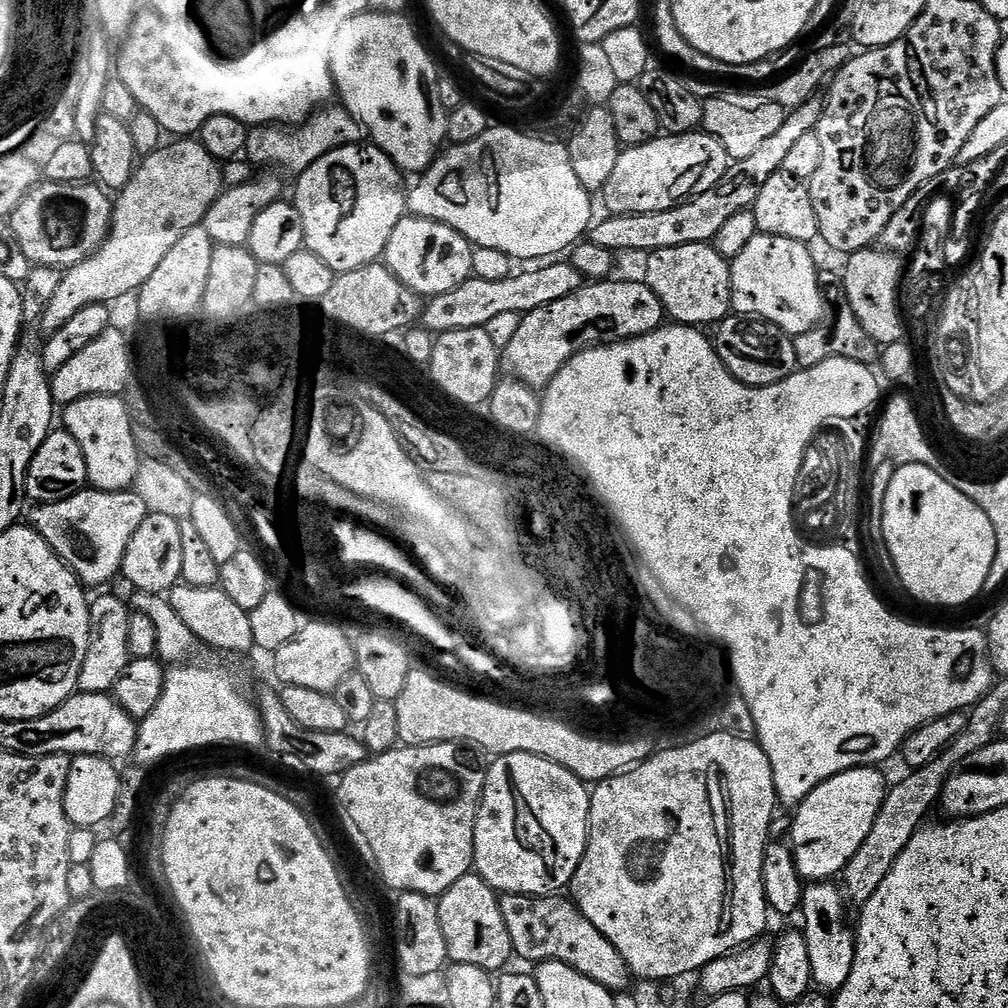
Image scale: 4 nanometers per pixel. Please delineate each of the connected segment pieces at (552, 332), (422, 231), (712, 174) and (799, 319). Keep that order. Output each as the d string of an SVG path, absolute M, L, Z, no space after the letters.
M616 279L585 283L584 287L570 294L570 298L558 298L558 302L550 302L550 306L538 306L538 310L523 313L508 345L503 345L503 371L527 388L543 390L558 370L562 370L562 366L569 364L580 352L657 332L666 320L658 294L650 290L647 282L639 279Z
M408 214L394 226L382 260L411 292L421 298L431 298L454 290L473 275L473 251L473 245L458 230L437 220Z
M697 130L681 136L661 134L645 144L634 144L621 151L614 171L602 190L604 204L613 216L654 214L670 210L698 194L716 187L726 174L730 161L726 146L709 132Z
M757 234L750 238L746 250L731 260L732 312L741 316L755 316L769 320L789 336L795 338L825 323L828 304L820 293L816 277L816 260L811 247L797 240L781 236Z

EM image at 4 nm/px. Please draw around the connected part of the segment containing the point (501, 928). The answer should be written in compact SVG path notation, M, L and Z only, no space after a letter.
M479 874L458 878L454 886L438 897L438 922L442 922L442 935L446 937L446 950L452 964L478 966L493 974L509 967L508 959L513 959L514 953L510 930L506 930L502 918L500 896Z

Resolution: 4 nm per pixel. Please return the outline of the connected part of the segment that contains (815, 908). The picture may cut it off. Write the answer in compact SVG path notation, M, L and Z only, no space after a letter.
M812 882L804 889L799 915L804 916L802 931L806 938L806 950L810 950L812 983L825 994L835 994L846 986L850 970L854 970L856 938L853 925L848 925L846 897L836 882Z

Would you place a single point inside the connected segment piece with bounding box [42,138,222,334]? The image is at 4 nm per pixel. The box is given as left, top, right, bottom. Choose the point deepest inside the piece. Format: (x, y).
(171, 190)

